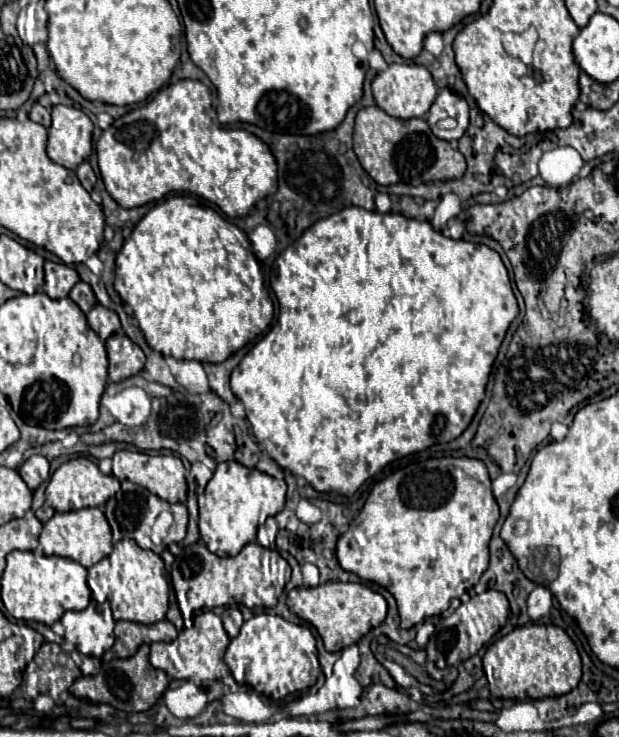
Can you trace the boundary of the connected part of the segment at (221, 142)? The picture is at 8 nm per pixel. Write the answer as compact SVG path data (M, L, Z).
M182 79L174 85L160 89L140 109L134 109L124 117L116 119L112 127L106 129L96 143L98 169L106 185L106 191L112 195L112 199L122 207L130 209L146 205L150 201L158 201L168 193L182 191L208 199L210 203L218 205L222 213L234 219L248 215L248 211L258 199L276 193L278 189L276 159L270 147L260 137L244 129L224 129L212 119L210 109L212 109L210 89L200 81Z

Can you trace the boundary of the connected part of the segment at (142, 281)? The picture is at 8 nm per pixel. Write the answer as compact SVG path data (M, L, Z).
M190 195L168 197L140 219L116 255L114 289L122 301L132 307L134 319L148 345L154 351L176 359L222 363L246 343L260 337L274 317L274 305L264 287L260 262L246 233L222 219L212 207L202 207Z

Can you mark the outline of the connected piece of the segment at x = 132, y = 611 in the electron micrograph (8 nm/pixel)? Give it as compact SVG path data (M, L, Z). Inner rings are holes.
M132 539L114 543L114 551L88 569L87 583L95 601L110 601L116 621L124 619L150 625L166 617L170 581L164 561L160 555L138 547Z

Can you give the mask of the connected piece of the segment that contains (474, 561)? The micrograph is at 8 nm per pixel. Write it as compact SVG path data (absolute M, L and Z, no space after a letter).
M468 457L428 459L422 461L420 467L406 467L392 473L372 487L360 515L350 523L350 529L340 535L336 557L344 571L386 587L398 603L402 627L410 629L426 617L444 613L452 599L462 597L478 583L488 567L488 545L498 517L500 509L482 461Z

